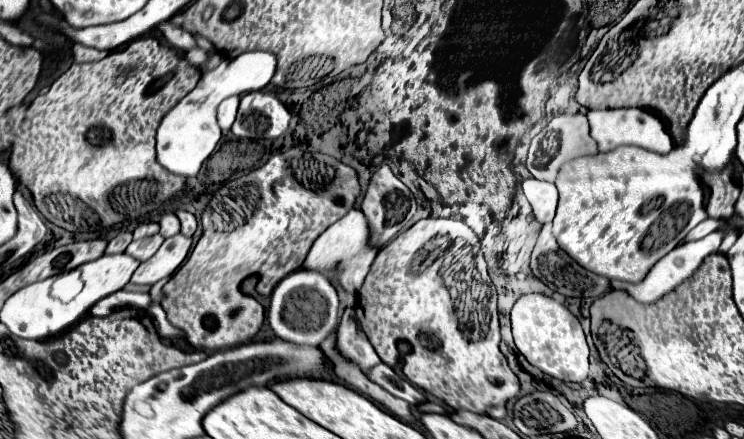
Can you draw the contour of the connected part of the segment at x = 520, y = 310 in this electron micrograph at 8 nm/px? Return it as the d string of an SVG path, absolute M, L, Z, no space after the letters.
M544 294L518 298L512 312L512 334L520 354L544 374L562 382L582 382L588 376L588 344L580 320L560 302Z

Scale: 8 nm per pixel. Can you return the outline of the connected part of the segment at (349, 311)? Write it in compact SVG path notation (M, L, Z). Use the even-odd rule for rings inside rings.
M346 308L340 320L340 332L338 332L338 350L356 362L362 370L368 366L376 366L380 362L378 354L372 350L372 344L366 340L366 334L358 326L355 317L355 308Z

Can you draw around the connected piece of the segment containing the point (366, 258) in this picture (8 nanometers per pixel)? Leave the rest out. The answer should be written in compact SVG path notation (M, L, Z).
M350 210L346 216L342 216L338 222L334 222L328 230L324 230L318 236L318 240L314 242L310 254L304 262L304 268L318 270L324 276L328 276L330 280L338 278L340 286L346 292L356 294L370 270L370 264L372 264L376 252L378 252L376 248L368 246L368 224L366 224L364 214L360 210Z

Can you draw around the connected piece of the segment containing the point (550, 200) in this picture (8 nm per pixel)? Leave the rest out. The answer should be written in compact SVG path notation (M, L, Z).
M526 178L522 180L522 190L534 210L534 216L540 224L552 222L556 213L556 202L558 202L558 192L556 192L555 181L536 180L536 178Z

